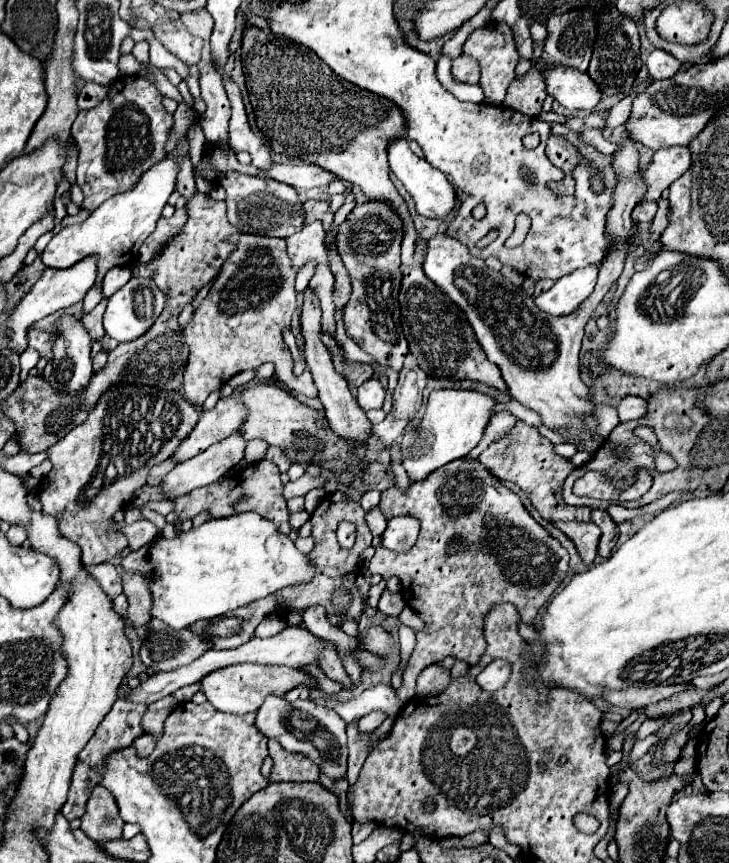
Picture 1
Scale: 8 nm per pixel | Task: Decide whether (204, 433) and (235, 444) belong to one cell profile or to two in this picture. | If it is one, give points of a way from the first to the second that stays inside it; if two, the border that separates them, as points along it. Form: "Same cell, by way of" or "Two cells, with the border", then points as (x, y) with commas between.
Two cells, with the border (176, 463), (190, 460), (193, 456), (197, 456), (197, 454), (204, 452), (213, 444), (221, 442), (221, 440), (228, 438), (233, 432), (238, 431)

